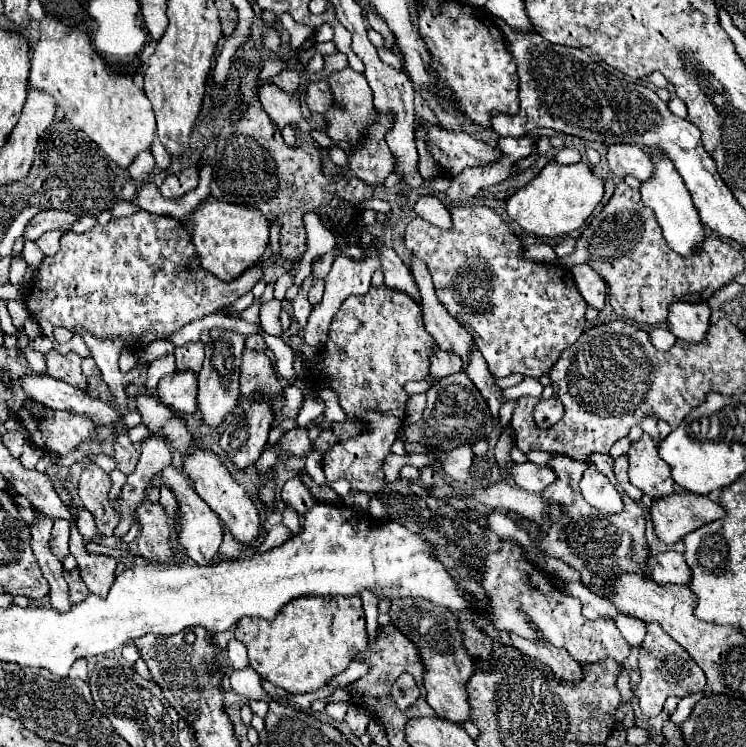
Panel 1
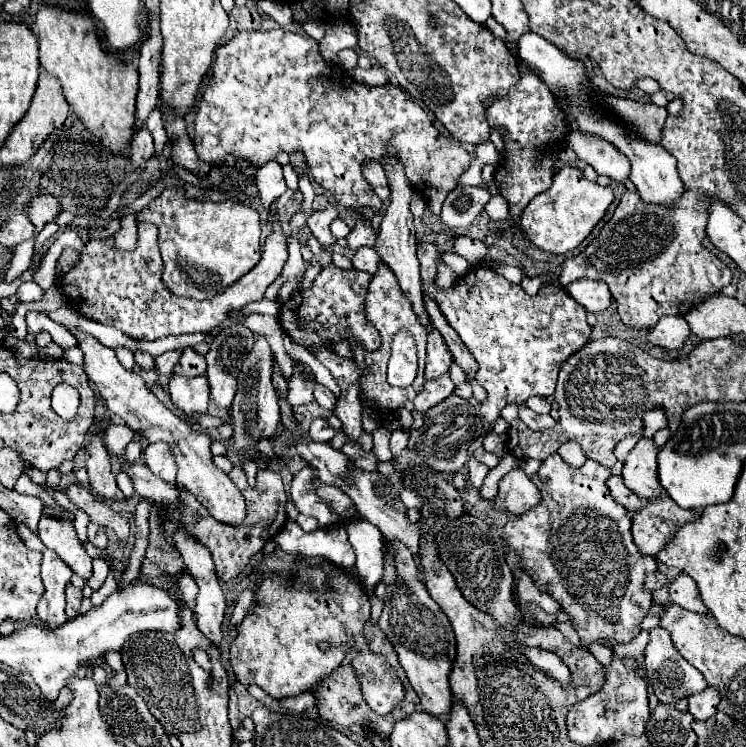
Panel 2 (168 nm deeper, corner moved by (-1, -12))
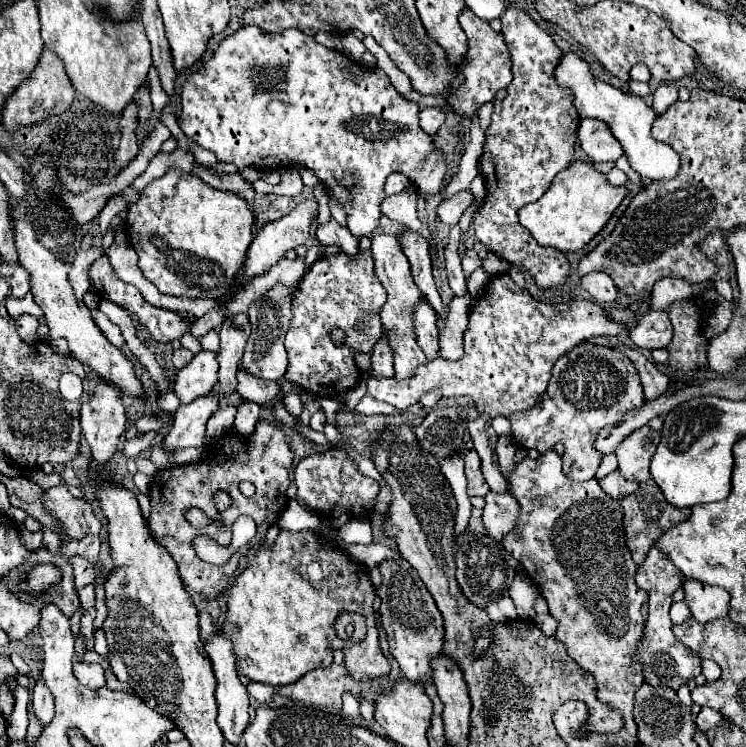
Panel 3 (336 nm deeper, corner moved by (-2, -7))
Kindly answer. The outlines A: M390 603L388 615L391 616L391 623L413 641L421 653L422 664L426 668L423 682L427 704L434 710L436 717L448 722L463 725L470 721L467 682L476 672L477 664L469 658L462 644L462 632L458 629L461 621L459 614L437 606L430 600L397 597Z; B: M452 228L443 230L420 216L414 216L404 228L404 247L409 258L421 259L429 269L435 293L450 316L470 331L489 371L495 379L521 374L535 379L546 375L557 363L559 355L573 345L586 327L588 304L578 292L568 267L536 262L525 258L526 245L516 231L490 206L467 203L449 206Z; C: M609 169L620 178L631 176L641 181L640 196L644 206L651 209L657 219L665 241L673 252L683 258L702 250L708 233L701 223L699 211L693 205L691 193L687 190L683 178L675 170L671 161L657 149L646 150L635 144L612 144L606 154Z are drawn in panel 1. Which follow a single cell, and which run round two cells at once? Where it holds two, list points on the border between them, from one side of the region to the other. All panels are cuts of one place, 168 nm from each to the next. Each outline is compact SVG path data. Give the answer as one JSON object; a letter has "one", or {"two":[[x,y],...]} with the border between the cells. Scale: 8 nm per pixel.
{"A":"one","B":"one","C":{"two":[[649,150],[649,158],[652,161],[654,172],[650,179],[642,183]]}}

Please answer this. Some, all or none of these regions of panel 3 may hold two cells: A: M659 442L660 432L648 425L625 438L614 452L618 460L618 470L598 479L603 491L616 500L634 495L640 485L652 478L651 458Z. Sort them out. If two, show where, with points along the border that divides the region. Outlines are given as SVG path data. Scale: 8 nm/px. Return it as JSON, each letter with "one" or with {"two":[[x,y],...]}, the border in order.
{"A":{"two":[[618,469],[625,478],[639,485]]}}

